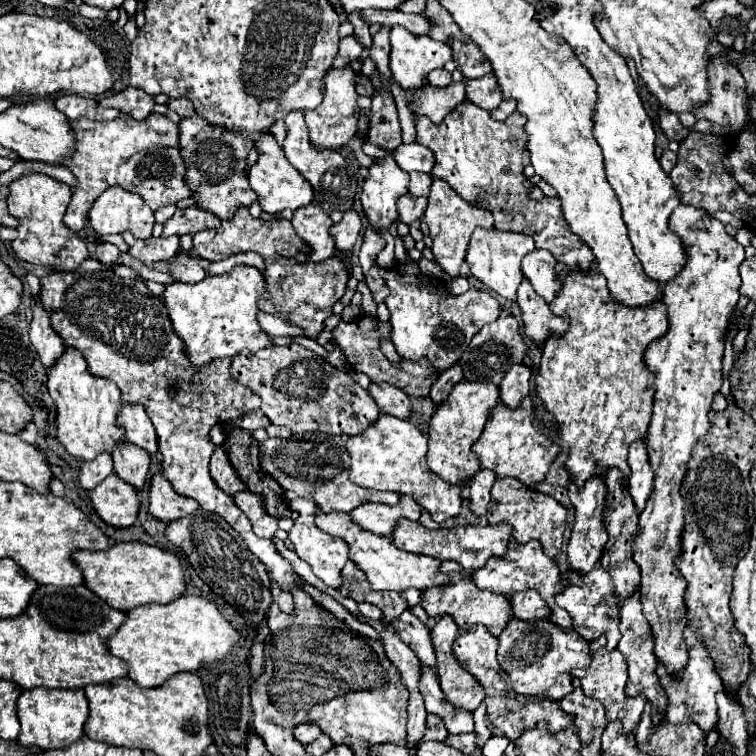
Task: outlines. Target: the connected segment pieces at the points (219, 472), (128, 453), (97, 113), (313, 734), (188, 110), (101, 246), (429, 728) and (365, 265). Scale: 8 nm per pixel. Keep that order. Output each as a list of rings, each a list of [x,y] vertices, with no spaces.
[[[224,445],[216,447],[210,461],[210,473],[212,473],[212,479],[218,483],[218,487],[228,495],[234,495],[246,489],[240,477],[236,475],[236,471],[232,471],[232,463],[228,463],[228,453],[224,451]]]
[[[122,439],[112,449],[112,457],[114,457],[114,473],[120,475],[130,485],[134,485],[136,489],[142,489],[150,467],[150,455],[144,453],[140,447]]]
[[[64,95],[64,97],[56,99],[54,105],[70,121],[76,121],[76,119],[82,119],[82,117],[88,117],[88,119],[94,119],[94,121],[100,121],[100,119],[112,120],[121,114],[116,109],[100,107],[98,101],[86,99],[86,97],[80,97],[80,95]]]
[[[300,723],[296,729],[294,729],[294,737],[300,741],[300,743],[312,743],[318,735],[320,735],[320,727],[316,727],[316,723]]]
[[[172,99],[168,103],[168,107],[174,109],[180,117],[188,117],[188,115],[194,115],[196,113],[194,107],[192,107],[192,101],[188,101],[188,99]]]
[[[98,243],[94,255],[102,263],[116,263],[116,259],[120,255],[120,249],[116,245],[112,245],[112,243]]]
[[[428,715],[426,719],[426,733],[424,733],[424,739],[446,739],[448,737],[448,731],[444,727],[444,721],[438,717],[438,715]]]
[[[369,224],[359,251],[359,263],[363,274],[366,275],[372,267],[377,255],[385,248],[386,241],[381,239],[380,235]]]

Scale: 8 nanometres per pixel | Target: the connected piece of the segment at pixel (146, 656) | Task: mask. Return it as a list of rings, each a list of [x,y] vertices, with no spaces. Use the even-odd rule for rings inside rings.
[[[182,595],[168,605],[142,605],[130,609],[128,619],[108,639],[112,655],[130,663],[128,677],[138,687],[160,687],[172,675],[182,671],[198,671],[208,663],[218,663],[230,655],[240,641],[240,633],[222,617],[214,603],[196,595]]]

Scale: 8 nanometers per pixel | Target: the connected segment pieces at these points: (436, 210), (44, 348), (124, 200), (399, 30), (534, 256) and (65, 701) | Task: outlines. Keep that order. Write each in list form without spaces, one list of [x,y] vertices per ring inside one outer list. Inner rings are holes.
[[[432,179],[430,185],[430,195],[428,195],[428,209],[424,213],[424,221],[430,229],[430,237],[434,241],[432,251],[436,257],[436,263],[452,277],[458,277],[458,269],[466,257],[466,247],[470,241],[470,235],[476,227],[492,227],[494,217],[492,211],[484,209],[478,203],[468,203],[464,201],[444,179]]]
[[[40,295],[34,297],[34,305],[32,305],[34,317],[30,323],[30,341],[36,347],[40,361],[50,367],[64,351],[64,343],[60,339],[60,335],[56,335],[56,331],[52,331],[52,323],[50,323],[50,315],[48,309],[44,307],[44,303],[40,303]]]
[[[108,187],[88,213],[90,225],[100,235],[124,233],[130,229],[136,237],[148,239],[154,227],[154,211],[122,187]]]
[[[392,27],[390,43],[392,75],[402,89],[420,87],[426,73],[444,67],[452,59],[452,49],[446,43],[438,43],[428,35],[414,35],[404,27]]]
[[[534,249],[522,259],[522,273],[532,281],[536,293],[550,303],[554,295],[560,291],[560,283],[556,277],[556,259],[546,249]]]
[[[30,689],[18,697],[18,721],[22,733],[18,743],[36,745],[40,749],[60,749],[84,737],[84,723],[88,719],[88,699],[84,689]]]

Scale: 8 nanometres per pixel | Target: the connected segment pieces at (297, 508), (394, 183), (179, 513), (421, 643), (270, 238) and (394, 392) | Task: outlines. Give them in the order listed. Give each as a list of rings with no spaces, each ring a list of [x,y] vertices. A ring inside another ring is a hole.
[[[296,497],[296,499],[288,501],[288,507],[294,513],[298,513],[294,527],[288,533],[288,539],[294,543],[294,551],[298,553],[298,557],[302,557],[306,563],[310,563],[316,577],[320,577],[328,587],[338,589],[340,587],[340,571],[348,561],[348,543],[344,543],[344,539],[336,539],[336,537],[332,537],[332,535],[328,535],[316,527],[314,519],[316,519],[318,505],[312,503],[310,499]]]
[[[386,151],[386,157],[376,159],[368,171],[370,177],[362,185],[360,201],[368,221],[376,229],[386,229],[398,219],[396,201],[408,193],[410,175],[396,165],[392,151]]]
[[[156,473],[152,477],[152,481],[150,481],[150,513],[156,519],[174,521],[196,509],[198,509],[198,503],[190,497],[178,495],[172,489],[170,481],[162,473]]]
[[[406,609],[402,615],[398,615],[396,619],[392,619],[390,623],[396,631],[396,635],[408,645],[412,647],[412,651],[418,655],[420,663],[424,667],[430,667],[432,671],[436,671],[436,655],[432,651],[432,637],[430,637],[430,629],[420,623],[418,617],[414,617],[410,613],[410,609]]]
[[[240,209],[234,219],[230,221],[222,221],[222,225],[218,229],[208,229],[208,231],[200,231],[194,235],[194,251],[208,259],[208,261],[222,261],[234,253],[242,253],[242,251],[256,251],[262,257],[272,257],[276,253],[284,255],[284,257],[294,257],[296,261],[306,261],[308,259],[308,245],[296,235],[294,227],[290,221],[280,219],[280,221],[264,221],[264,219],[254,219],[248,209]]]
[[[372,383],[368,393],[376,399],[382,413],[394,415],[394,417],[400,417],[400,419],[408,419],[412,415],[410,397],[404,391],[400,391],[398,387],[388,385],[388,383],[380,383],[380,385]]]

